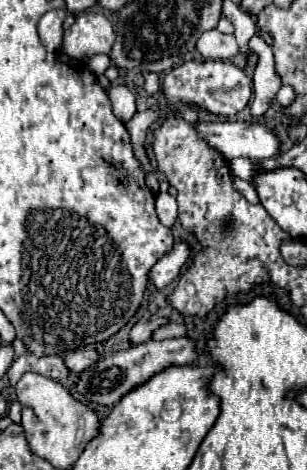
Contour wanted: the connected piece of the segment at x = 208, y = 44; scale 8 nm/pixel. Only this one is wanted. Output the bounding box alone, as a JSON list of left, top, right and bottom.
[197,29,239,59]

